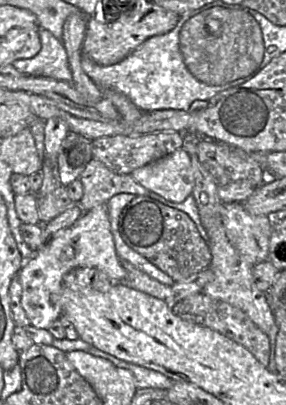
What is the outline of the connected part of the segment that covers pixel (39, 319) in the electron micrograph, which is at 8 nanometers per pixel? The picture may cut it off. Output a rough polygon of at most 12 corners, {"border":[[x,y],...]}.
{"border":[[107,203],[83,212],[17,277],[36,328],[61,317],[63,278],[97,268],[113,283],[126,270]]}

